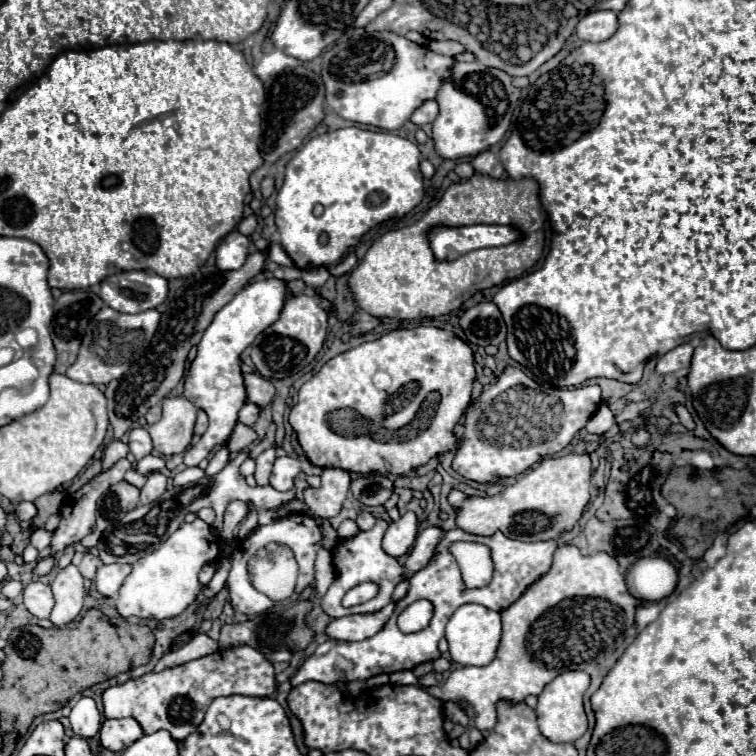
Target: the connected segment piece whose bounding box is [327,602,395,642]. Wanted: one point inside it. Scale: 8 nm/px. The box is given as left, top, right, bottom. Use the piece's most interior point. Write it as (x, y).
(351, 628)

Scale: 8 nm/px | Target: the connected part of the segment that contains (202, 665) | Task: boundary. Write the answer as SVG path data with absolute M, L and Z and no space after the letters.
M231 646L197 660L189 660L181 666L167 668L159 674L145 674L117 686L109 686L103 692L103 708L105 718L135 718L145 734L167 730L173 740L183 740L203 722L209 704L217 696L273 696L275 690L273 664L255 648Z

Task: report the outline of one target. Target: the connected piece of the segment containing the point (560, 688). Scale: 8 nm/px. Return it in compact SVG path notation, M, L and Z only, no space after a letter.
M575 670L575 672L563 672L553 682L549 682L543 692L539 694L539 704L535 708L537 722L541 728L541 734L551 742L575 742L581 738L587 730L587 716L583 710L583 694L589 688L589 674Z

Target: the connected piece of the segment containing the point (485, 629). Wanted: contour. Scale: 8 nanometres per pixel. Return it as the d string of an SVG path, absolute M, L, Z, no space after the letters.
M463 604L451 616L445 630L445 638L449 642L449 654L453 662L461 666L487 666L495 658L495 652L499 648L501 614L481 604Z

